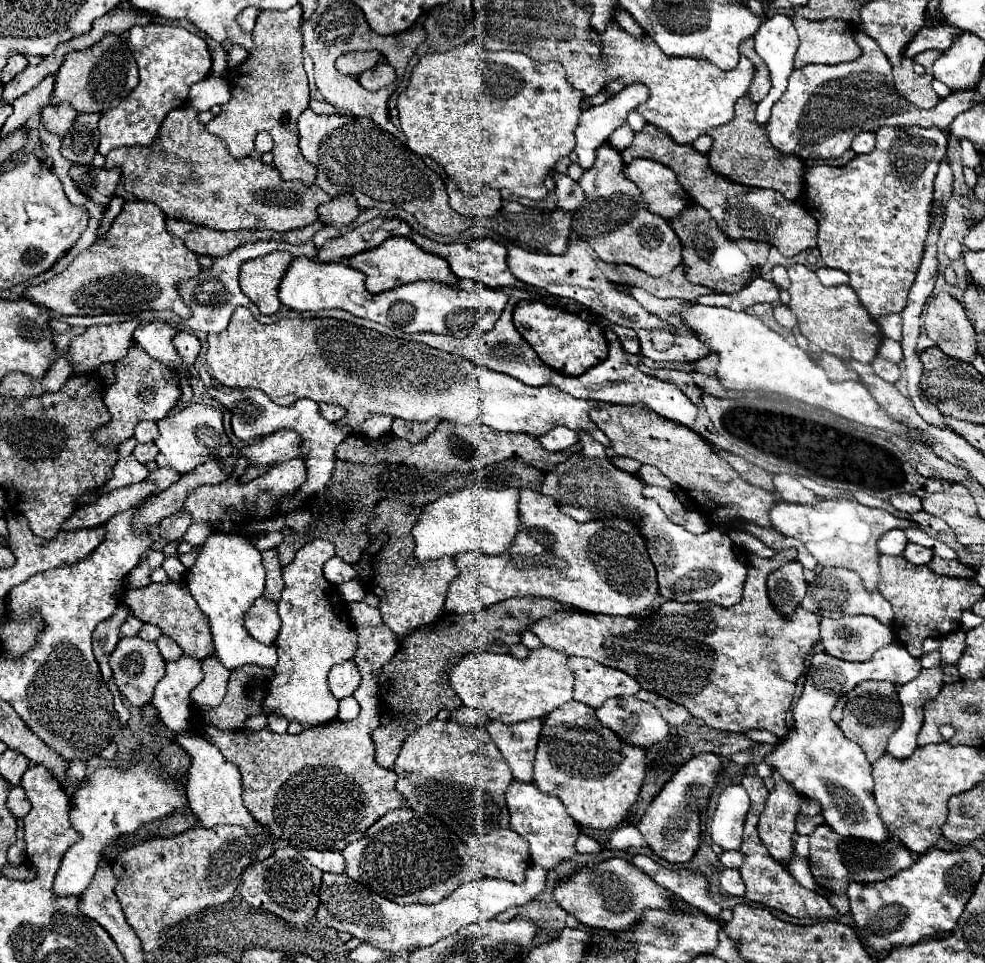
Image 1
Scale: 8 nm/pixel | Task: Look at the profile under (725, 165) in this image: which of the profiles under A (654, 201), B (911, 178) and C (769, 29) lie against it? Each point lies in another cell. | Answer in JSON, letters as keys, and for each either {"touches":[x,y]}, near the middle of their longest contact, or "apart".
{"A":"apart","B":{"touches":[801,183]},"C":{"touches":[755,120]}}

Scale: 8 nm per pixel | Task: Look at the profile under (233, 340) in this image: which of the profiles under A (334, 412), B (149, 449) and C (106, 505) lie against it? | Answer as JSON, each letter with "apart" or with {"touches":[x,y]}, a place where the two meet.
{"A":{"touches":[337,405]},"B":"apart","C":"apart"}

